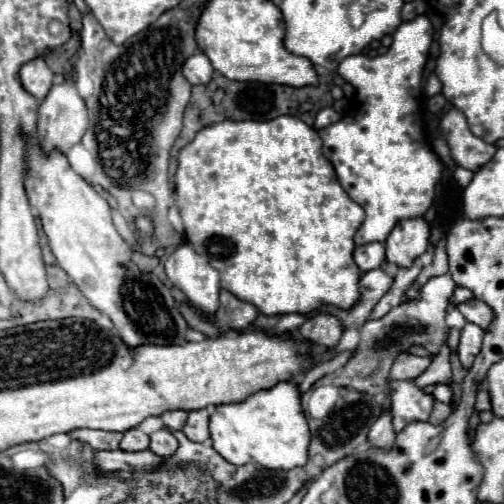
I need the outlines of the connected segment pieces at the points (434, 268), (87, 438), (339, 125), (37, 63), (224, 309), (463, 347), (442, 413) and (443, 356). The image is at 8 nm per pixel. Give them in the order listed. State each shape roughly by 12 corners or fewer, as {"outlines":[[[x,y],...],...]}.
{"outlines":[[[446,236],[440,238],[434,262],[420,272],[416,284],[448,272]],[[72,430],[72,440],[96,450],[118,450],[122,434],[104,430]],[[426,16],[338,74],[356,108],[324,156],[386,242],[430,208],[444,164],[426,142]],[[44,58],[20,68],[22,86],[42,100],[54,84]],[[220,292],[216,320],[232,330],[254,322],[254,304]],[[466,324],[460,336],[458,356],[470,370],[480,348],[484,330]],[[434,402],[432,424],[444,422],[452,412],[450,404]],[[444,344],[432,364],[414,378],[418,388],[452,386],[450,348]]]}

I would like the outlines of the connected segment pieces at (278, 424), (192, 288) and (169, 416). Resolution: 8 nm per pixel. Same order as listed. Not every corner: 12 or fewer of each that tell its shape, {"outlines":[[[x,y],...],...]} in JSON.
{"outlines":[[[280,382],[210,414],[228,462],[290,470],[308,460],[298,388]],[[190,244],[164,262],[190,304],[214,314],[220,272]],[[172,410],[160,418],[168,430],[182,430],[188,412]]]}

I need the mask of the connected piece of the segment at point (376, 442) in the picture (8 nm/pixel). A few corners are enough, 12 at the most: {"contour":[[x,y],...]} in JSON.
{"contour":[[386,410],[368,432],[370,446],[392,448],[396,432]]}

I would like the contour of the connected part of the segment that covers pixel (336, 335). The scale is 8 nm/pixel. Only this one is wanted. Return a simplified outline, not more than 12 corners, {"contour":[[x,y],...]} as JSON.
{"contour":[[316,314],[294,336],[334,348],[344,326],[332,314]]}

